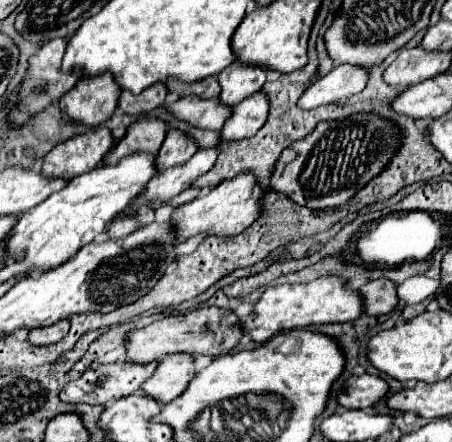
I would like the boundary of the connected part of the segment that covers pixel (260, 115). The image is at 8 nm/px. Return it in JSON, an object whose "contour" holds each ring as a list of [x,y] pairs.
{"contour":[[[261,92],[249,96],[245,102],[231,108],[231,116],[225,120],[219,132],[221,142],[225,140],[235,142],[235,140],[251,138],[265,124],[267,114],[269,114],[267,98]]]}

